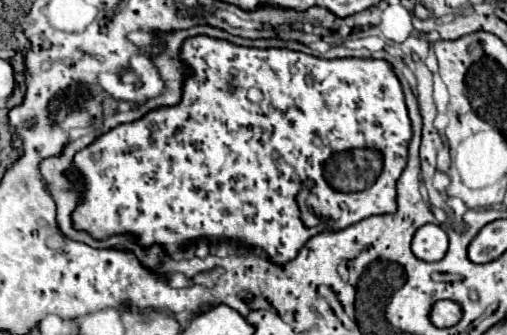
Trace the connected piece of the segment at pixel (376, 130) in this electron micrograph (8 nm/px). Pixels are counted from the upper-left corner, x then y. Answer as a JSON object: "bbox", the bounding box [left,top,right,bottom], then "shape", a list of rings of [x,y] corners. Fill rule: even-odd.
{"bbox":[72,35,412,265],"shape":[[[204,35],[190,37],[190,39],[184,41],[182,59],[194,69],[194,75],[190,79],[186,79],[186,83],[184,83],[184,93],[182,93],[180,105],[164,107],[164,109],[148,113],[140,121],[118,125],[112,131],[104,133],[100,139],[96,139],[90,147],[86,147],[84,151],[80,151],[74,157],[74,169],[80,171],[82,177],[84,177],[84,203],[78,205],[76,211],[72,213],[72,221],[74,221],[76,229],[88,231],[96,239],[104,239],[104,237],[114,235],[114,233],[134,233],[134,235],[138,235],[138,241],[142,245],[160,243],[168,253],[174,253],[178,247],[188,245],[192,241],[198,241],[202,237],[204,239],[232,239],[232,241],[242,241],[250,247],[260,247],[274,263],[282,265],[282,263],[288,263],[290,259],[294,259],[298,255],[298,251],[302,249],[302,245],[318,233],[316,227],[306,227],[300,221],[300,209],[298,209],[298,203],[296,203],[296,195],[298,195],[298,191],[300,191],[300,187],[306,179],[314,179],[314,187],[310,189],[310,209],[314,213],[322,215],[324,219],[332,221],[332,223],[328,223],[328,229],[344,229],[352,223],[362,221],[364,217],[396,211],[396,181],[398,181],[400,173],[406,167],[408,143],[412,139],[412,123],[410,123],[410,117],[408,117],[408,111],[406,111],[400,81],[392,73],[392,69],[386,61],[382,61],[382,59],[332,59],[332,61],[328,61],[328,59],[318,59],[318,57],[312,57],[312,55],[306,55],[306,53],[296,53],[296,51],[286,51],[286,49],[238,47],[238,45],[232,45],[228,41],[210,39],[210,37],[204,37]],[[252,87],[262,91],[264,99],[260,103],[248,101],[246,95]],[[354,147],[372,147],[372,149],[382,151],[384,169],[382,169],[380,177],[376,179],[376,183],[370,185],[368,189],[364,189],[360,193],[338,193],[324,179],[324,161],[332,153],[354,149]]]}

